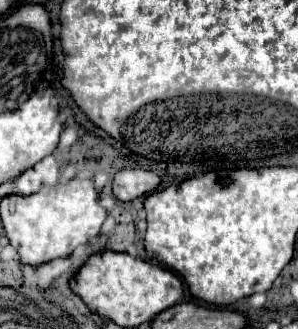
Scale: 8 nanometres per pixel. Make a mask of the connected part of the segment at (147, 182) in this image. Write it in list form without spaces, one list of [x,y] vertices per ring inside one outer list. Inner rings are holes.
[[[124,169],[114,175],[112,193],[120,201],[134,201],[136,197],[148,195],[160,183],[160,177],[144,169]]]

